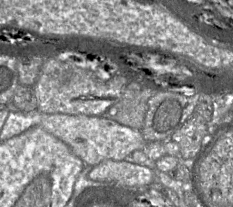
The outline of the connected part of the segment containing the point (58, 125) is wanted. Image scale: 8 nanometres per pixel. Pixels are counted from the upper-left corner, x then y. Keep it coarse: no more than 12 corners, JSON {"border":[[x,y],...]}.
{"border":[[44,113],[38,126],[87,166],[125,160],[141,130],[102,115]]}

